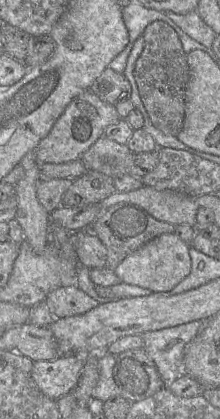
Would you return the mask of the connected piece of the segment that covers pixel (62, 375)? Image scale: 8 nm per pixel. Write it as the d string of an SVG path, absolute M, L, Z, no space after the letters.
M68 354L55 360L34 362L31 375L44 395L58 400L73 392L83 367L83 355Z

